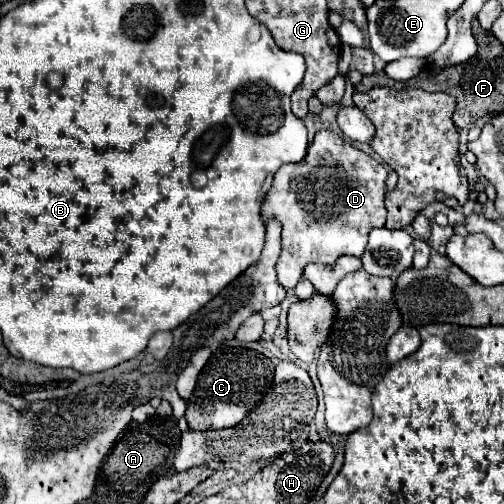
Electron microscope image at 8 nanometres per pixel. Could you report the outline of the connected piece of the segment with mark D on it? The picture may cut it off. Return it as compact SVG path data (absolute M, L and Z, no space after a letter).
M332 130L316 132L304 160L286 164L276 172L262 204L262 220L280 220L282 224L282 254L276 264L278 284L292 290L310 262L334 264L340 256L362 258L368 232L386 222L386 178L388 170L378 160L354 148L342 136Z

